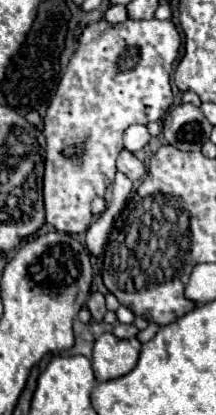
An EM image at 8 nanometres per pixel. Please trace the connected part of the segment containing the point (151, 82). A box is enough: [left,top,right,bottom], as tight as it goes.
[43,19,181,233]

